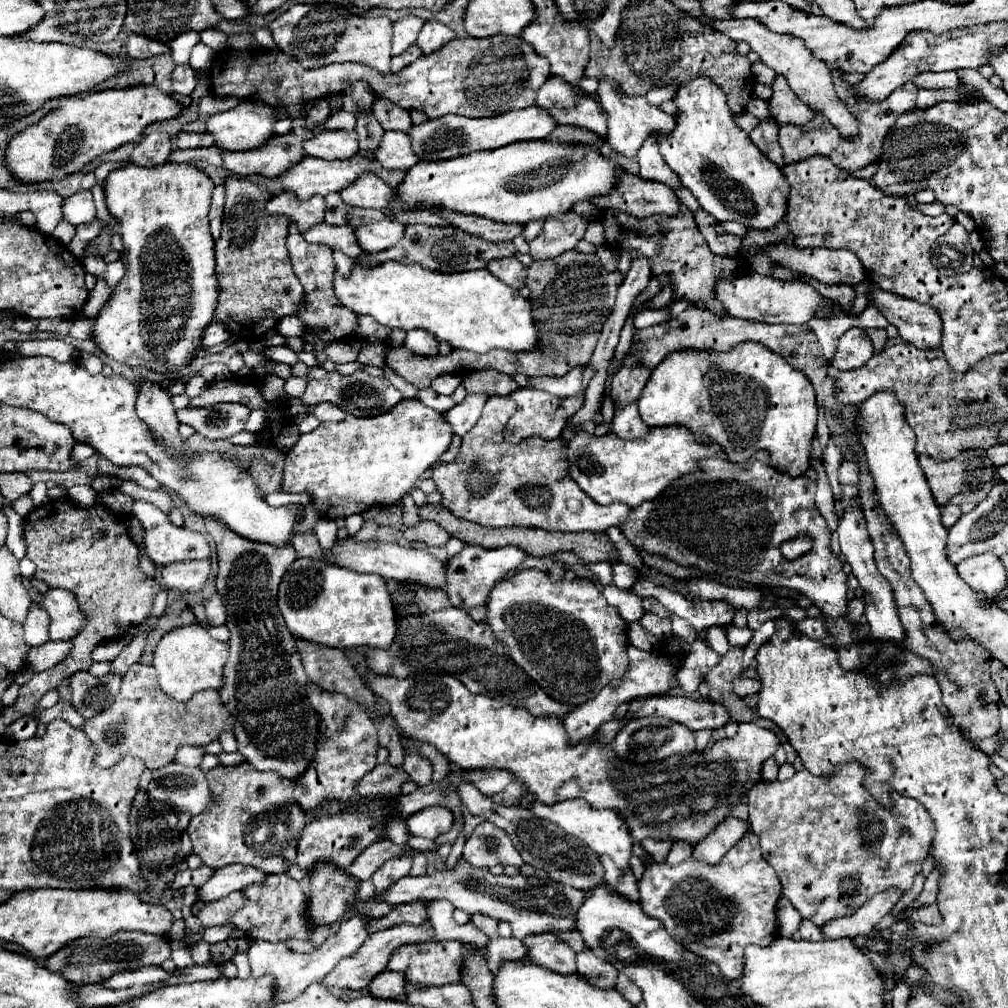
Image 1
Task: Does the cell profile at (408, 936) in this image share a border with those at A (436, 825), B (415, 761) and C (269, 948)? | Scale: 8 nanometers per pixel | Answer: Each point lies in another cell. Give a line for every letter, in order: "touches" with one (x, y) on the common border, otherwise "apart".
A: apart
B: apart
C: touches (346, 956)

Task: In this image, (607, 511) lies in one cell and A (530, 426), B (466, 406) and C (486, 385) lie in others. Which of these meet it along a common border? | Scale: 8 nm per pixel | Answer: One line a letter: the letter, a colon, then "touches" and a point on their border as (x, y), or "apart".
A: touches (528, 438)
B: touches (478, 420)
C: touches (499, 395)

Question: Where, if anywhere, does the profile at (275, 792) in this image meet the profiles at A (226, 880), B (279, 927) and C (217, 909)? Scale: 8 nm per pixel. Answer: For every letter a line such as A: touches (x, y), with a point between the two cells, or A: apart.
A: touches (243, 864)
B: touches (276, 873)
C: apart

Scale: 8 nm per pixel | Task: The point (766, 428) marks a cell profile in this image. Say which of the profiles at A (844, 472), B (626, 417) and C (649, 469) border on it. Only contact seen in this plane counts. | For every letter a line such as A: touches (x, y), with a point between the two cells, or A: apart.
A: apart
B: touches (641, 417)
C: touches (695, 437)

